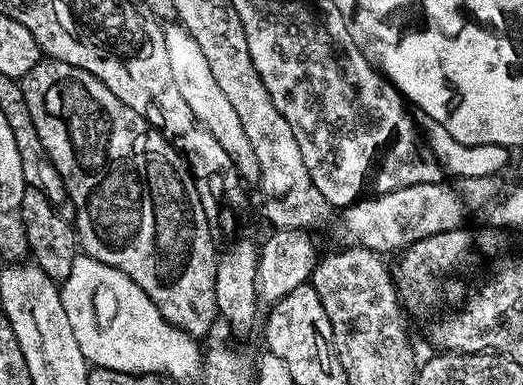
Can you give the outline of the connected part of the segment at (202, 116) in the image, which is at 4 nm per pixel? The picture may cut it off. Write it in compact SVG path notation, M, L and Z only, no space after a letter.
M178 21L166 23L163 26L163 35L165 52L169 52L169 69L173 71L173 80L176 81L185 104L193 108L193 116L197 116L199 123L205 126L232 156L239 160L250 159L253 151L245 136L245 128L241 128L241 120L237 120L237 112L233 112L233 104L229 104L225 92L221 92L221 88L217 85L213 70L209 68L209 62L205 60L205 54L201 52L197 40Z

